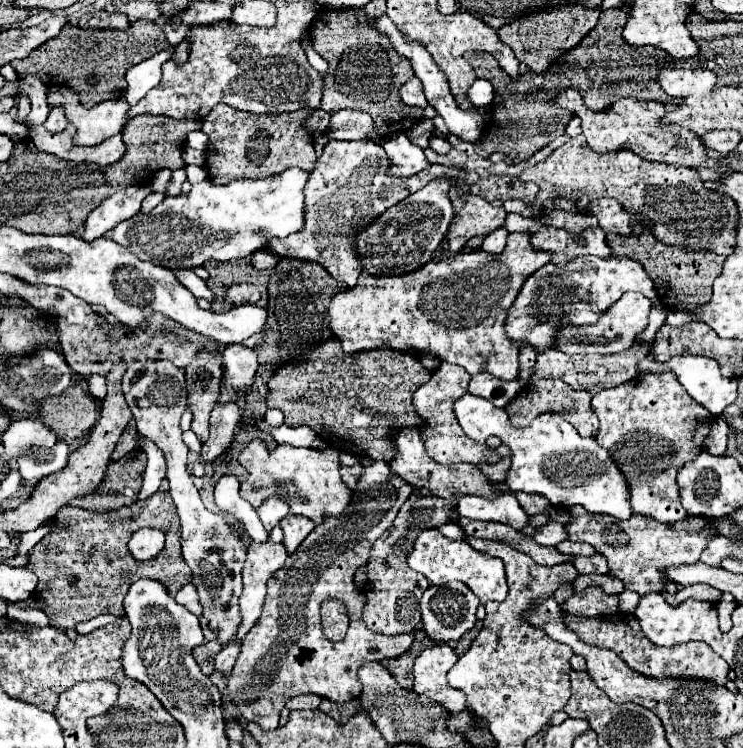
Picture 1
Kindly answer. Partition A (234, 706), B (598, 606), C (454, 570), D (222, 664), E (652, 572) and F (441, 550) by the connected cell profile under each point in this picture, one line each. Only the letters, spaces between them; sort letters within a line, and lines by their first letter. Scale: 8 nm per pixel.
A
B
C F
D
E

